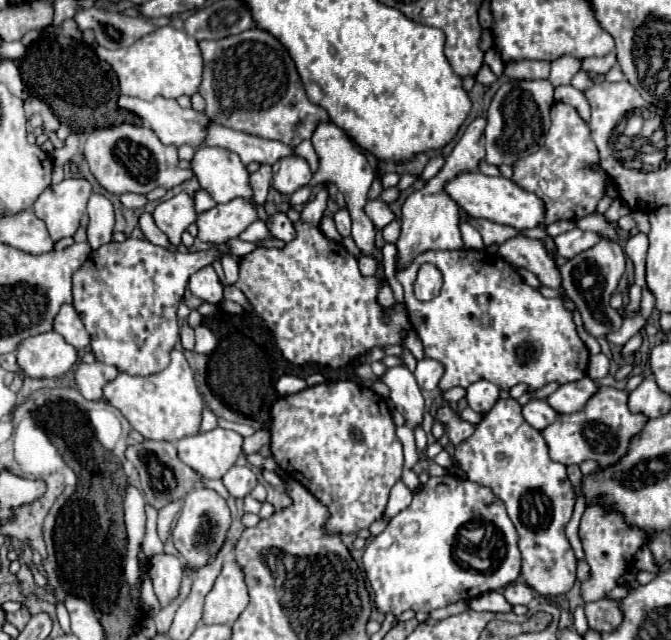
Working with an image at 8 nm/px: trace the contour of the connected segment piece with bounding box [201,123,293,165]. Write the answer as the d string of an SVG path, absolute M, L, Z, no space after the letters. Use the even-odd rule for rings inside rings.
M213 123L213 129L209 129L209 137L201 145L217 145L223 149L229 149L239 155L239 159L249 165L251 161L273 165L285 155L291 155L293 149L281 141L269 141L261 139L249 133L241 133L229 127L223 127L219 123Z

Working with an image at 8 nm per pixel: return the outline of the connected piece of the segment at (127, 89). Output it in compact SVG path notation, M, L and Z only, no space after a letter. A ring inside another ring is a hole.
M171 25L159 27L149 37L141 37L141 41L133 43L131 47L109 51L101 45L95 45L95 53L113 67L123 95L151 101L157 95L177 99L181 95L195 95L199 91L203 75L203 55L199 43L195 37L189 37L185 31Z

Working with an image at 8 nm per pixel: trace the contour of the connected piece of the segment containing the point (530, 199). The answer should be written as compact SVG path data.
M463 173L445 185L445 191L475 219L509 225L515 229L533 229L545 225L545 203L535 193L529 193L505 177L487 177L483 173Z

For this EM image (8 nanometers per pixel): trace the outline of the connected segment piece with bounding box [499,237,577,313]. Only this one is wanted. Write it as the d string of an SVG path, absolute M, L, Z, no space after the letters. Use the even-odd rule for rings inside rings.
M513 237L513 239L505 241L505 245L499 247L499 255L505 261L509 261L513 267L523 267L523 269L535 273L537 279L541 281L541 285L561 291L563 293L563 305L571 313L577 309L575 303L565 293L565 289L561 285L561 273L557 269L555 261L551 259L551 255L541 245L541 241L527 239L527 237Z

